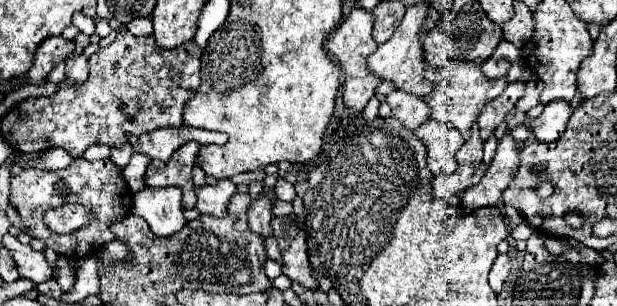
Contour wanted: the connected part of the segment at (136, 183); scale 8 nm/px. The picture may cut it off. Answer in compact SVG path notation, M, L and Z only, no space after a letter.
M135 153L131 157L131 161L129 161L129 165L123 169L123 177L125 177L125 181L127 181L127 185L129 185L129 189L133 193L137 193L137 191L141 191L145 187L143 175L145 175L147 165L149 165L149 157L145 157L141 153Z

